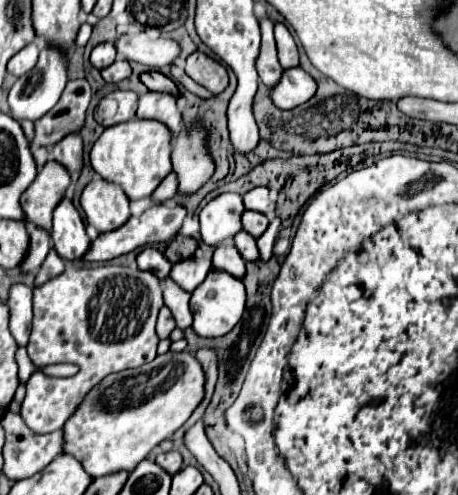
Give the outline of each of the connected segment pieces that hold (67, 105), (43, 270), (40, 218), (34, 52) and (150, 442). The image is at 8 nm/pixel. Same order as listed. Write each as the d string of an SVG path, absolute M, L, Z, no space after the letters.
M74 79L68 81L60 101L54 105L42 121L38 121L34 145L36 147L52 147L60 139L64 139L70 133L78 133L86 119L86 109L90 103L90 85L86 79Z
M50 249L48 257L44 259L38 275L36 275L36 281L34 281L34 287L40 287L44 285L46 281L50 281L52 277L58 277L60 273L64 271L64 261L58 257L58 253L54 249Z
M48 161L36 175L36 181L22 193L20 205L24 219L48 233L52 233L52 211L62 201L70 185L70 175L56 161Z
M36 43L26 45L20 53L16 53L16 55L8 61L8 71L10 71L12 75L16 75L16 77L28 73L30 69L36 67L36 63L38 63L38 53L40 53L40 49L36 47Z
M166 353L158 355L154 361L126 369L120 373L112 373L100 385L96 385L88 395L86 401L76 409L74 417L64 425L64 451L74 455L94 479L102 475L110 475L114 471L132 471L160 441L172 437L194 413L194 409L204 399L204 369L194 353Z

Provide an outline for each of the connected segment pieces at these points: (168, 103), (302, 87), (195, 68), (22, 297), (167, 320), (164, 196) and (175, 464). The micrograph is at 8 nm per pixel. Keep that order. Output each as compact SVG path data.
M148 91L146 95L140 95L138 97L138 117L162 121L166 127L170 127L174 137L182 129L182 115L176 107L176 97L170 93Z
M294 67L294 69L286 69L282 81L278 83L278 89L270 89L270 97L274 105L280 109L294 109L310 101L316 89L318 89L316 81L304 69Z
M196 51L186 59L186 75L212 93L222 93L228 87L226 69L212 57Z
M18 283L10 289L10 331L20 347L28 345L32 327L32 289Z
M162 307L162 309L160 309L160 315L158 315L158 325L156 325L158 337L160 337L160 339L168 339L174 329L176 329L176 321L174 321L170 309L168 309L168 307Z
M170 173L152 193L152 203L168 203L176 195L176 189L178 189L178 181L174 181L174 173Z
M180 451L160 453L156 457L156 463L162 465L162 469L166 469L170 475L174 475L174 473L178 473L182 469L182 455L180 455Z

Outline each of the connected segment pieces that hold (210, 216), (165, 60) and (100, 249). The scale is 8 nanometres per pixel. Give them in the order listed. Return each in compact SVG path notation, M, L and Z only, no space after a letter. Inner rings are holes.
M224 193L212 199L200 211L200 233L206 245L220 245L232 239L240 229L240 217L244 213L244 203L238 193Z
M144 33L140 35L122 35L116 43L118 55L136 61L154 69L166 69L174 63L174 59L180 55L180 45L174 39L150 39Z
M152 205L146 209L140 217L130 217L122 227L110 231L110 233L100 233L98 239L90 243L90 249L82 257L82 261L110 261L114 257L120 257L124 253L130 253L138 247L144 245L154 245L154 243L164 243L170 241L182 227L182 221L186 217L186 209L176 205L176 207L166 207L166 205Z

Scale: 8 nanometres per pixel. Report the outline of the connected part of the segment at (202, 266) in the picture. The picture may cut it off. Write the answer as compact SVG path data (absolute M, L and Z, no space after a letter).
M192 255L192 257L172 265L170 277L174 277L174 281L178 281L178 285L182 285L182 289L194 291L206 279L210 269L212 269L210 259L202 259L202 257Z

